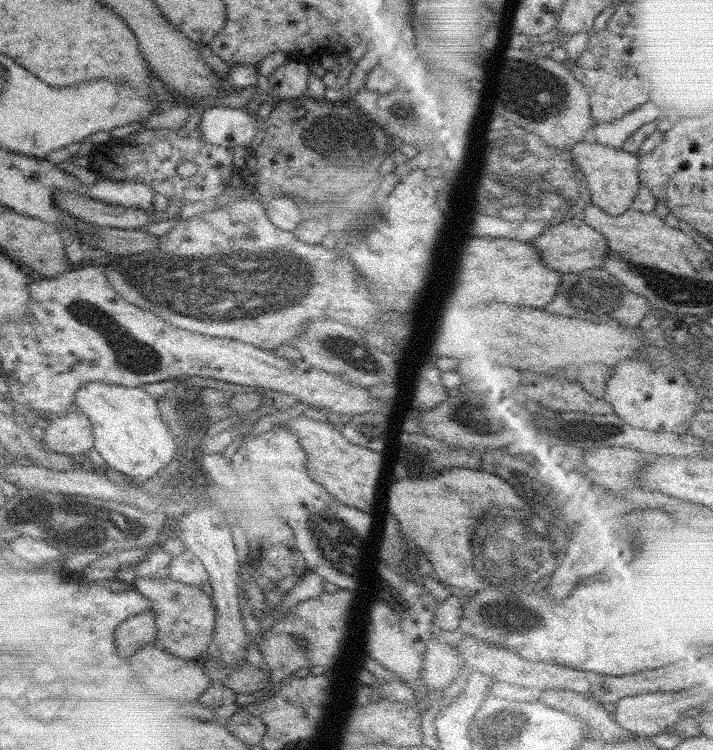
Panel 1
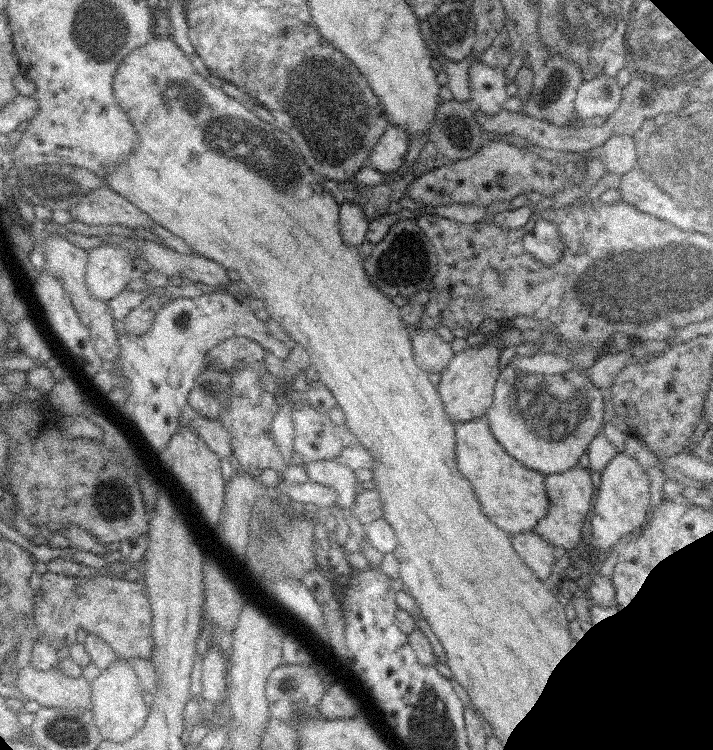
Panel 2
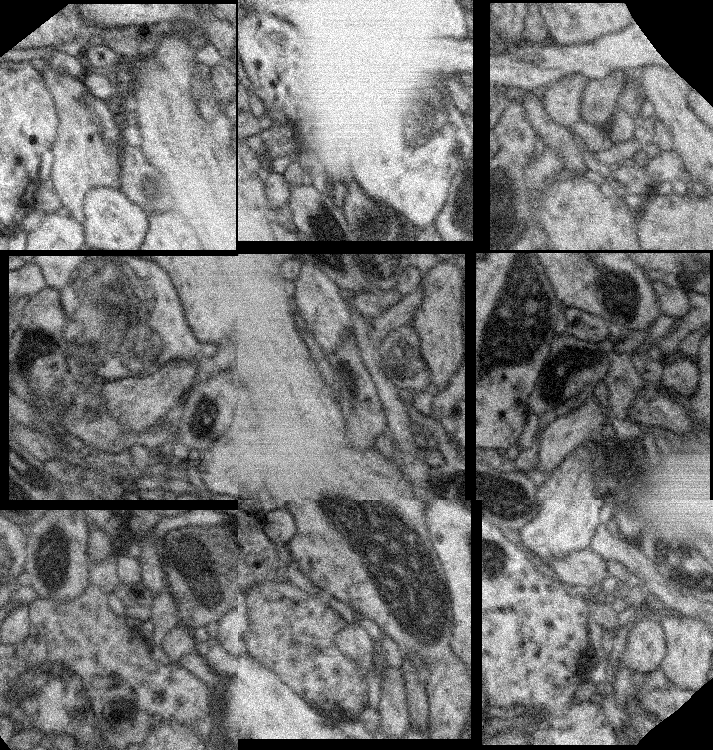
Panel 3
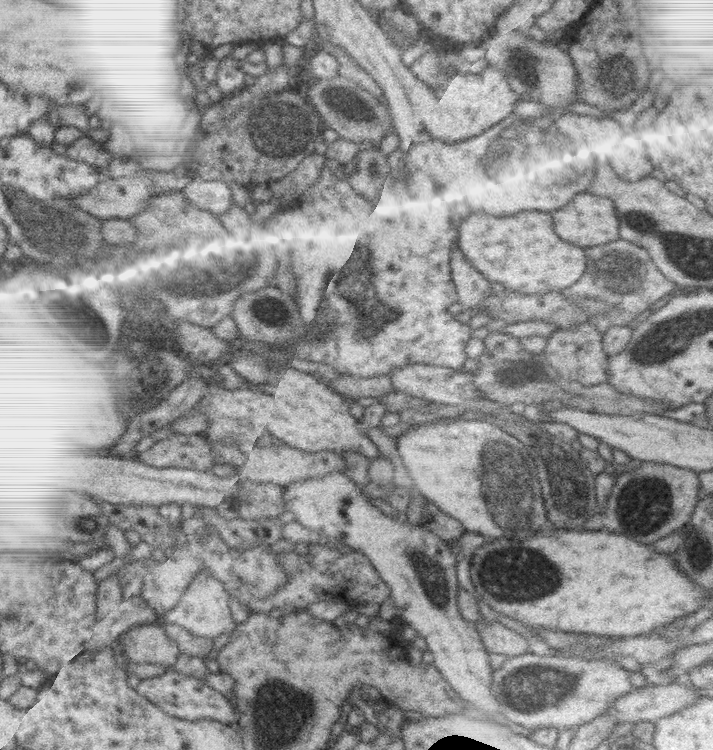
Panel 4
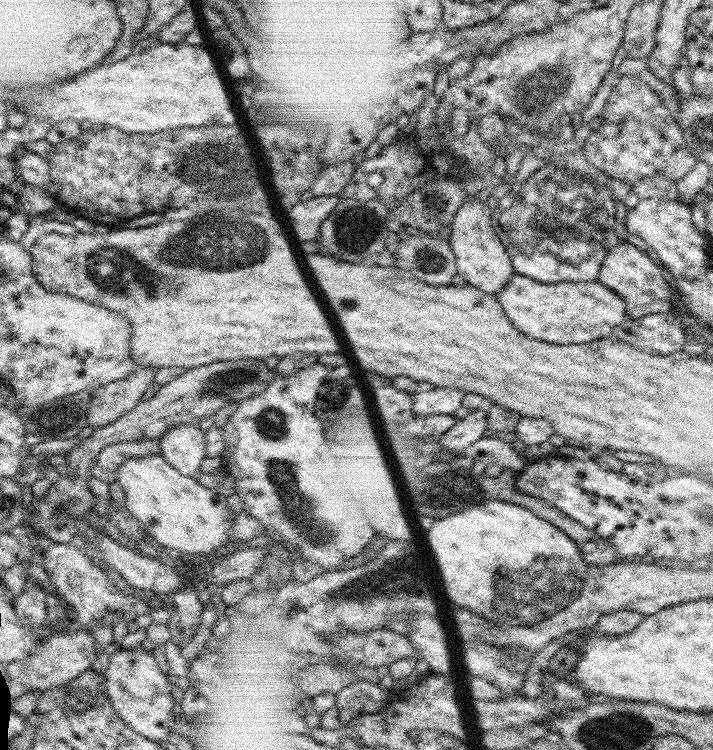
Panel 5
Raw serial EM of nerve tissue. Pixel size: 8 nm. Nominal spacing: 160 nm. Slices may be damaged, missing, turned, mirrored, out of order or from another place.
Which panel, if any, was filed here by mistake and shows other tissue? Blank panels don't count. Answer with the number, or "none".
none

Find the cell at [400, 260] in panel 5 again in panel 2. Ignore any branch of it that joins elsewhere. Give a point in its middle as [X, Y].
[432, 353]

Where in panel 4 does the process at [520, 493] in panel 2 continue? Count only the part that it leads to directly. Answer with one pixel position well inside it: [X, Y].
[522, 252]

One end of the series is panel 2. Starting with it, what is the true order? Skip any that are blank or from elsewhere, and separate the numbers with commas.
2, 5, 3, 1, 4

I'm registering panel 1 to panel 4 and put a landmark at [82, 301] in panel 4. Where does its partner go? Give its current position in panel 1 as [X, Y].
[120, 321]

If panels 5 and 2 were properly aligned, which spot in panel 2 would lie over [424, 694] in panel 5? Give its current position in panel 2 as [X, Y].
[117, 598]

